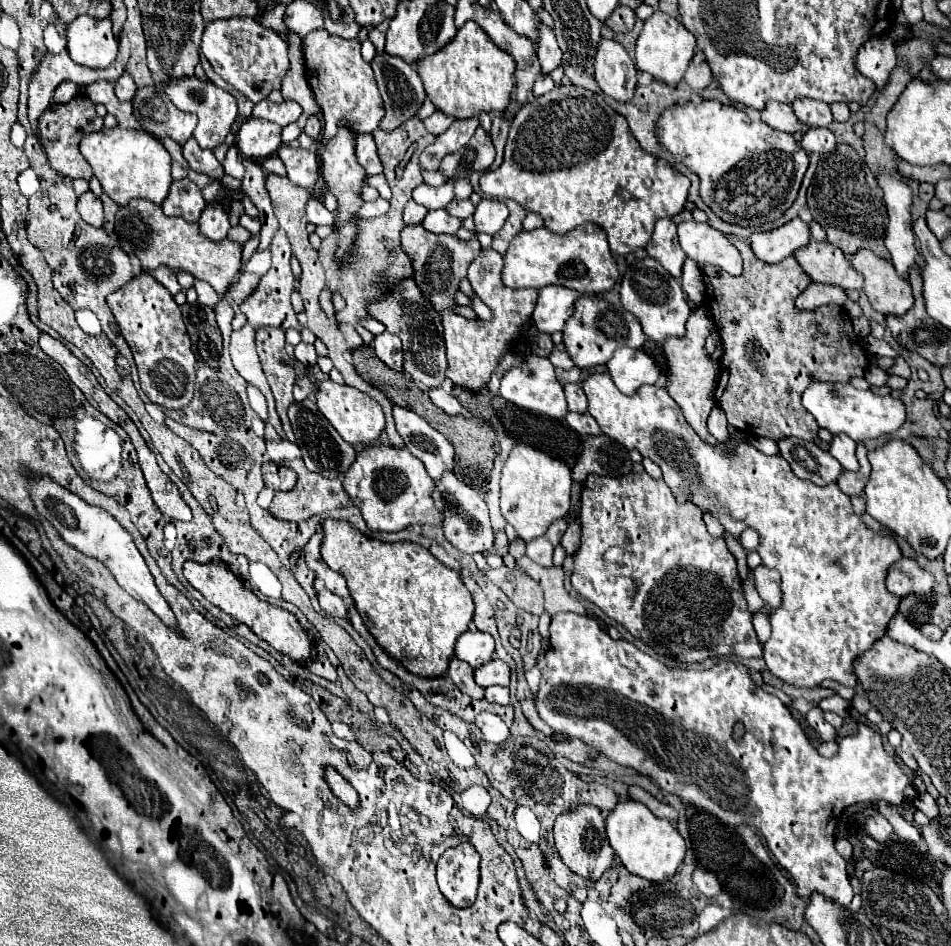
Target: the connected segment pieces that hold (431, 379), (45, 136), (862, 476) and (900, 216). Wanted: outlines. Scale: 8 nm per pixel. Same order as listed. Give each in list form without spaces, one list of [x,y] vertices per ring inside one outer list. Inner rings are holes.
[[[412,277],[398,281],[386,295],[378,301],[372,301],[366,311],[386,325],[390,333],[396,333],[402,339],[404,349],[404,373],[424,391],[432,387],[440,387],[446,379],[446,353],[444,353],[444,337],[442,337],[442,321],[430,299],[422,295],[416,281]]]
[[[80,93],[78,97],[74,97],[68,103],[60,103],[60,105],[50,105],[50,109],[46,109],[46,113],[40,115],[38,119],[38,131],[40,131],[40,145],[48,157],[48,165],[62,177],[66,179],[92,179],[92,169],[88,165],[88,161],[80,155],[78,151],[78,141],[86,135],[86,133],[96,133],[104,127],[102,117],[98,117],[94,103]]]
[[[862,443],[858,445],[856,455],[858,455],[858,461],[860,461],[860,469],[858,469],[856,473],[844,471],[842,477],[838,479],[838,487],[840,487],[846,495],[850,495],[850,497],[852,497],[852,495],[862,495],[862,491],[864,491],[864,487],[866,487],[866,483],[868,483],[868,477],[870,477],[870,463],[868,463],[868,459],[866,459],[866,449],[864,449]]]
[[[880,173],[876,181],[884,191],[884,203],[888,211],[888,227],[884,241],[898,275],[906,277],[910,265],[916,263],[922,269],[922,255],[914,245],[912,233],[912,189],[902,179],[884,173]]]

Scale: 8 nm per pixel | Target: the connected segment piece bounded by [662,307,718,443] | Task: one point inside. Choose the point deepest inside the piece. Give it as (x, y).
(691, 375)

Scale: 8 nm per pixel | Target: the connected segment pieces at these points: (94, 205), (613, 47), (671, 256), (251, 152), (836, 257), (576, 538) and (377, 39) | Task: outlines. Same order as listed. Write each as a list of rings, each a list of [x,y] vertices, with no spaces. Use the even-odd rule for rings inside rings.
[[[84,193],[80,199],[78,199],[78,213],[80,217],[92,225],[92,227],[102,227],[104,223],[104,213],[102,213],[102,201],[92,193]]]
[[[600,39],[594,55],[594,77],[600,89],[620,103],[634,95],[636,65],[618,41]]]
[[[658,219],[656,221],[656,229],[652,233],[652,239],[646,245],[646,251],[672,277],[680,279],[680,275],[682,275],[682,263],[686,259],[686,253],[682,253],[682,247],[678,245],[676,225],[670,219]]]
[[[248,119],[236,135],[236,147],[244,157],[264,159],[274,155],[282,145],[280,133],[280,125],[262,119]]]
[[[810,241],[806,249],[794,253],[804,273],[816,283],[838,285],[842,289],[862,289],[862,275],[852,269],[846,255],[828,241]]]
[[[570,523],[565,531],[561,545],[564,547],[567,555],[574,555],[578,547],[580,546],[581,528],[579,523]]]
[[[382,21],[380,25],[376,25],[372,31],[370,31],[370,41],[376,45],[376,49],[378,49],[378,53],[382,53],[384,51],[384,33],[386,33],[386,29],[388,29],[388,23],[390,21]]]

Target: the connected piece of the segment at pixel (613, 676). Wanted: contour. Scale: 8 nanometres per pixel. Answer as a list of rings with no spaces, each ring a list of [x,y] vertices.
[[[558,613],[552,617],[550,623],[550,649],[544,655],[546,661],[546,669],[542,671],[542,679],[538,685],[538,693],[534,695],[534,703],[536,703],[536,711],[540,715],[540,719],[550,725],[554,729],[554,733],[564,733],[568,737],[576,737],[588,745],[594,745],[596,749],[600,749],[608,759],[612,759],[618,765],[626,765],[636,769],[638,773],[654,779],[666,793],[678,795],[682,801],[692,803],[712,815],[716,815],[722,823],[726,825],[744,825],[744,823],[752,823],[758,831],[762,831],[770,853],[774,855],[775,860],[780,863],[780,866],[792,877],[794,887],[796,887],[796,895],[802,899],[808,899],[814,891],[818,891],[820,895],[824,895],[826,899],[838,903],[840,907],[848,907],[854,891],[850,887],[848,881],[848,871],[846,871],[846,861],[836,853],[834,849],[834,827],[836,827],[836,809],[838,815],[842,813],[842,809],[846,809],[848,805],[854,803],[862,803],[862,801],[876,801],[876,799],[884,799],[890,805],[902,805],[904,803],[904,789],[910,783],[908,777],[902,773],[902,769],[898,767],[898,763],[894,761],[894,757],[890,757],[884,751],[882,739],[876,731],[872,731],[868,725],[858,725],[858,733],[854,733],[852,737],[840,737],[838,739],[838,755],[834,755],[832,759],[824,759],[808,741],[806,733],[802,731],[802,727],[798,725],[798,721],[792,717],[792,713],[786,709],[786,705],[762,691],[758,685],[754,685],[750,671],[742,665],[742,663],[732,663],[732,661],[722,661],[718,665],[714,665],[712,669],[706,671],[692,671],[692,669],[680,669],[680,667],[666,667],[664,663],[652,659],[650,655],[642,653],[638,647],[634,647],[632,643],[620,639],[614,641],[610,639],[607,632],[602,631],[598,627],[598,622],[590,617],[578,615],[578,613]]]

